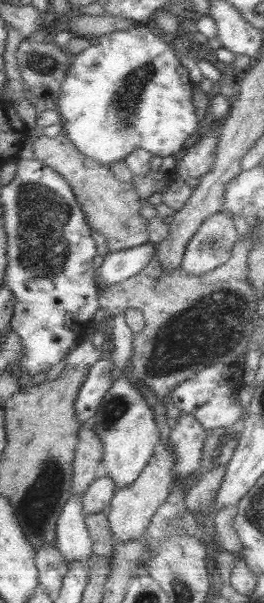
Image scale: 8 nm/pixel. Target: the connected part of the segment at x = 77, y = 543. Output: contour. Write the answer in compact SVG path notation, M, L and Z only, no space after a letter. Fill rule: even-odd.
M71 495L57 520L56 544L68 563L87 564L93 552L93 543L88 535L80 495Z

